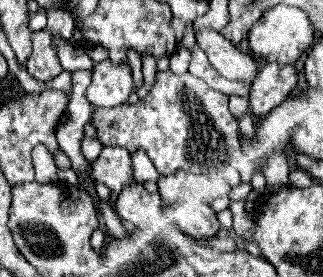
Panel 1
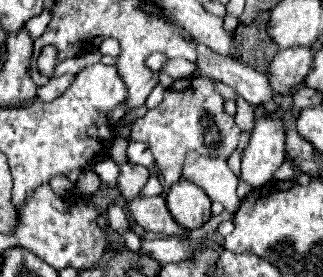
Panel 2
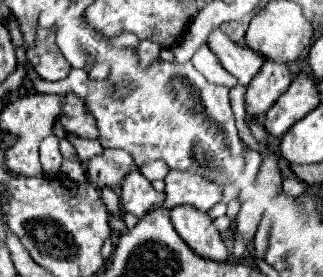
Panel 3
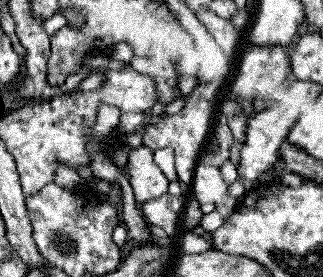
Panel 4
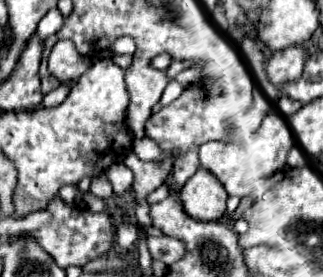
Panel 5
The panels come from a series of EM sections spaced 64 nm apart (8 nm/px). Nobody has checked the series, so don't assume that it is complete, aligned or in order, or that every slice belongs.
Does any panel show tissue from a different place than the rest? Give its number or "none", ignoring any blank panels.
none

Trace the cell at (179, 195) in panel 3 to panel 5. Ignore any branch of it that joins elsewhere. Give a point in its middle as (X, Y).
(234, 164)

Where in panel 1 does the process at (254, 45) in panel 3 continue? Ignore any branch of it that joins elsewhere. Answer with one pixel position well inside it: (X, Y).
(284, 33)

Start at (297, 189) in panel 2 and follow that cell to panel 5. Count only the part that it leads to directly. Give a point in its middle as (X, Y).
(321, 214)

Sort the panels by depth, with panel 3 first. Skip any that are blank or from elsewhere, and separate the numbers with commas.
3, 1, 4, 2, 5

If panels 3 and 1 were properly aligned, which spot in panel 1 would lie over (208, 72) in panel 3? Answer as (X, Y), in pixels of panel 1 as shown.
(207, 79)

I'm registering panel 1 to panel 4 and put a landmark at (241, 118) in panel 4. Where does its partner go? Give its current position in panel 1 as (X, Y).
(247, 124)

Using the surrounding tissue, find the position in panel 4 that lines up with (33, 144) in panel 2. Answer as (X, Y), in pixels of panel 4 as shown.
(42, 147)

